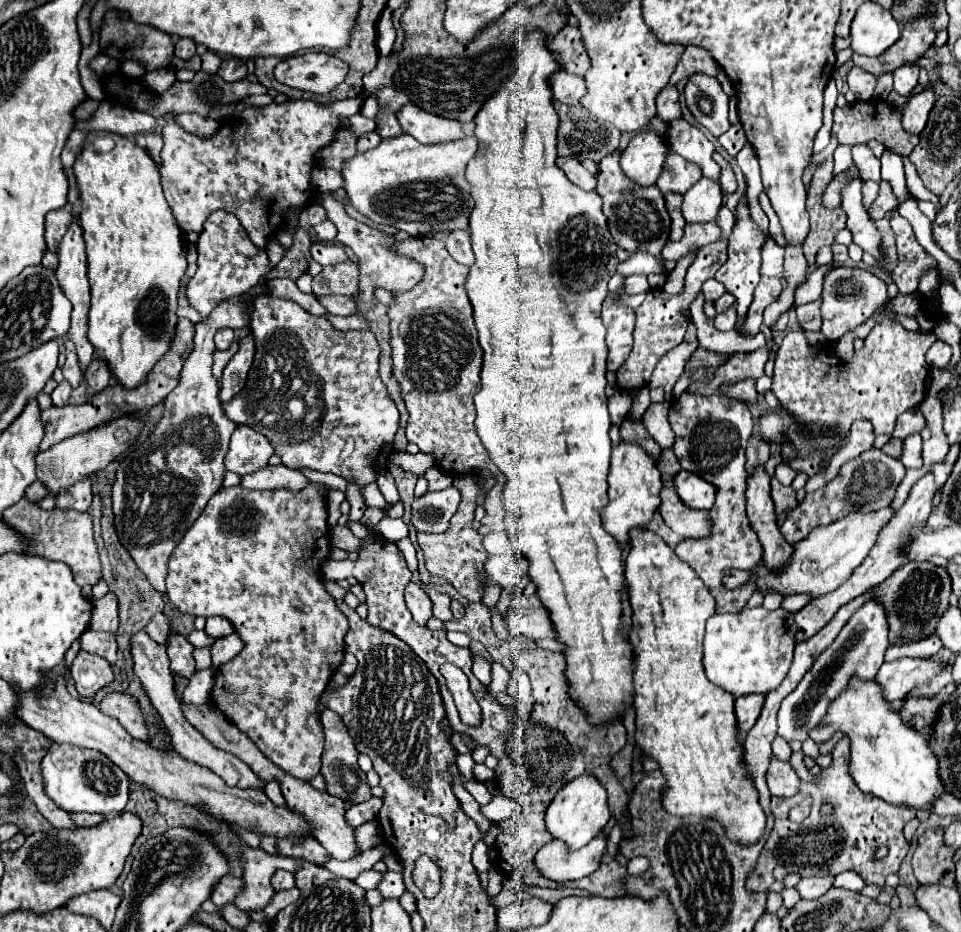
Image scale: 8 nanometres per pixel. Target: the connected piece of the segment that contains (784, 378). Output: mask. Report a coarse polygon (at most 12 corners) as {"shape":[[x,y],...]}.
{"shape":[[890,313],[840,359],[790,331],[772,391],[800,429],[892,435],[934,333]]}

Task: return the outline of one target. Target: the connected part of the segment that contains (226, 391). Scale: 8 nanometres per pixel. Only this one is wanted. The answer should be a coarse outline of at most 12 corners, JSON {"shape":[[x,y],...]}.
{"shape":[[252,335],[228,361],[220,401],[230,401],[246,383],[254,359]]}

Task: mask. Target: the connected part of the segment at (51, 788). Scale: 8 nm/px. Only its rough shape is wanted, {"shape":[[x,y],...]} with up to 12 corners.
{"shape":[[52,743],[46,795],[66,813],[112,817],[128,775],[102,753]]}

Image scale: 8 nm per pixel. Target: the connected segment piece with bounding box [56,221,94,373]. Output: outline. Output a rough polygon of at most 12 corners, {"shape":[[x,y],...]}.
{"shape":[[78,221],[58,249],[56,277],[70,299],[80,371],[86,373],[94,347],[86,337],[90,285]]}

